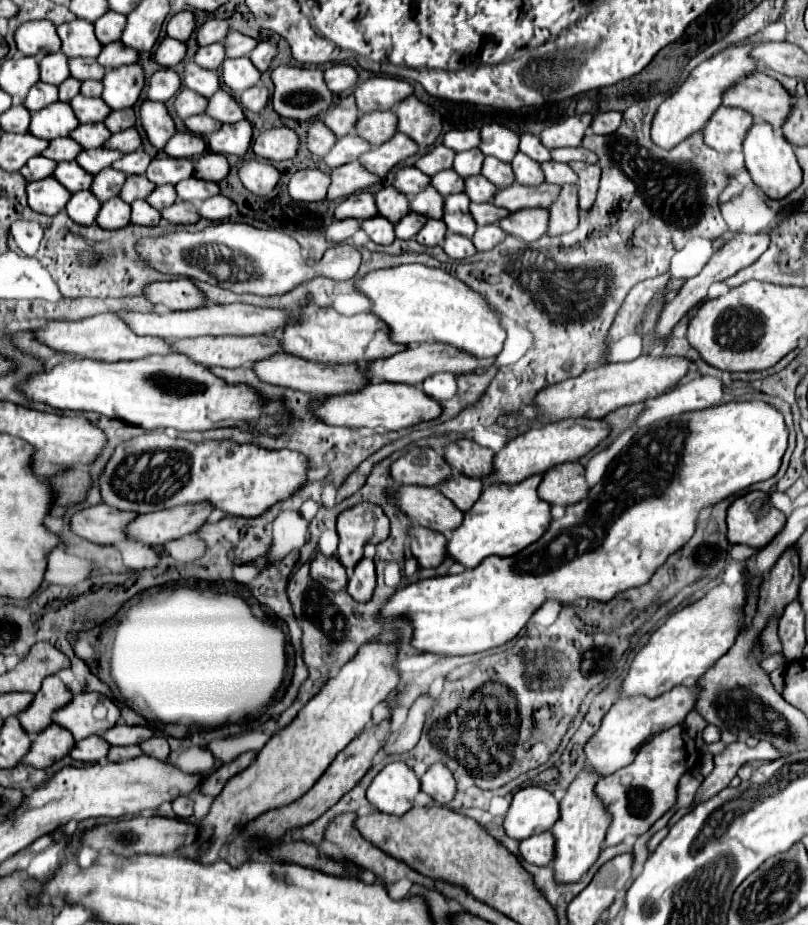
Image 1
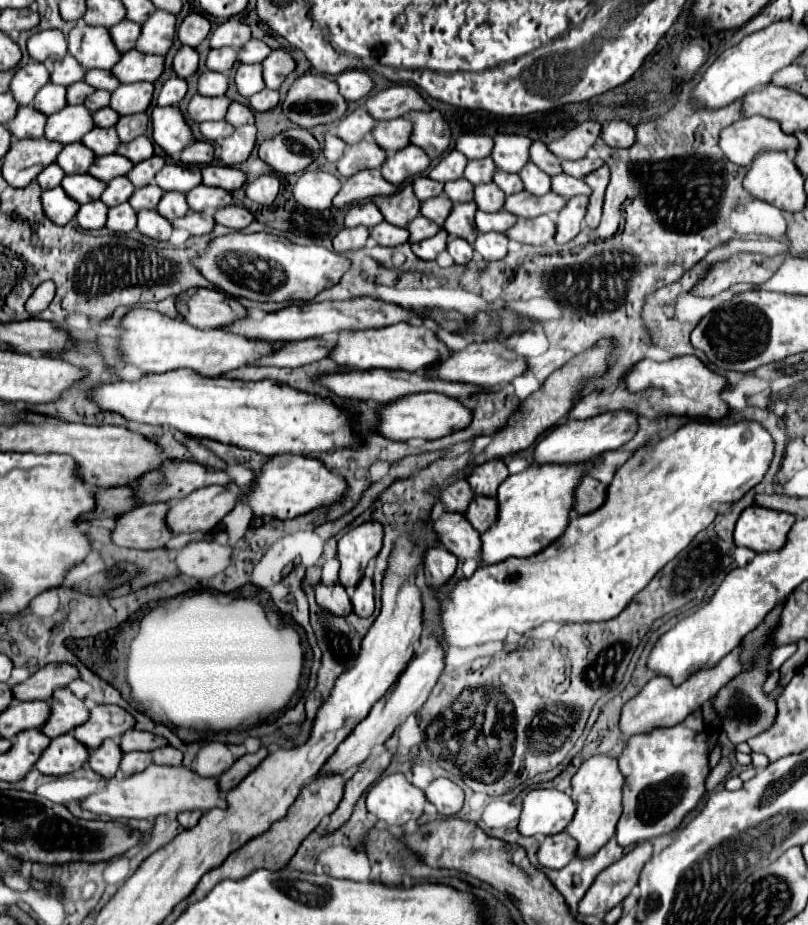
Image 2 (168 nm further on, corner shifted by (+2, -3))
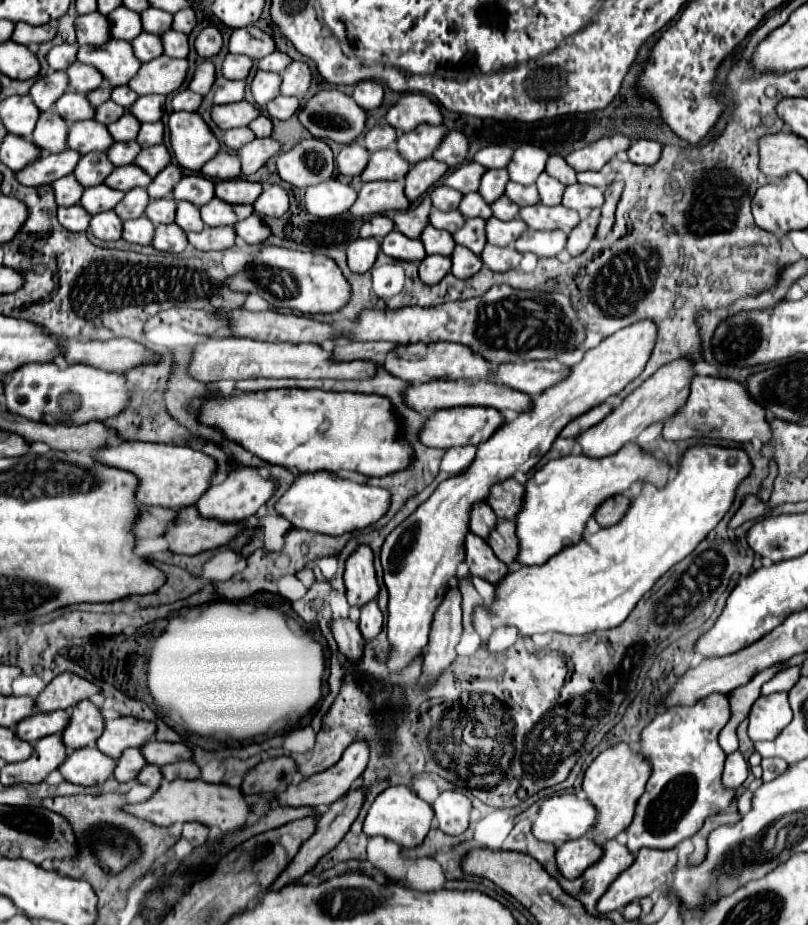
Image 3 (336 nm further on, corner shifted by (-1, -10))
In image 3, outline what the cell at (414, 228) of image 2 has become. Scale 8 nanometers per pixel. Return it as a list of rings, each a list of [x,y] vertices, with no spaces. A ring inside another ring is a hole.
[[[431,224],[423,230],[421,240],[425,244],[427,254],[441,254],[441,256],[451,256],[453,248],[457,246],[453,236],[447,230],[437,230]]]

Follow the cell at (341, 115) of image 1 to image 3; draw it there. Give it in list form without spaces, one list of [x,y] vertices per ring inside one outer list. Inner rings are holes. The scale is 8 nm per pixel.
[[[377,124],[363,136],[363,146],[369,152],[377,152],[387,146],[393,146],[395,140],[397,140],[397,132],[395,128],[391,128],[391,124]]]

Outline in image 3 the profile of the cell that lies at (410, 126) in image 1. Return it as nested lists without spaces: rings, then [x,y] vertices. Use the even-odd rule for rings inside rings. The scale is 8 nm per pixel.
[[[451,130],[451,132],[443,138],[443,142],[439,144],[439,148],[435,150],[433,158],[445,162],[445,164],[451,166],[451,168],[455,168],[455,166],[459,166],[459,164],[465,162],[467,152],[469,152],[469,140],[467,140],[461,132]]]

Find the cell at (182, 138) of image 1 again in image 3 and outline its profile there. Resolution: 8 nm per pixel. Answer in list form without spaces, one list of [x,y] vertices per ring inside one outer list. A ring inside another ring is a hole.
[[[219,152],[213,160],[209,160],[203,170],[203,176],[211,178],[211,180],[231,180],[231,178],[239,178],[241,176],[241,168],[239,168],[239,158],[231,152]]]

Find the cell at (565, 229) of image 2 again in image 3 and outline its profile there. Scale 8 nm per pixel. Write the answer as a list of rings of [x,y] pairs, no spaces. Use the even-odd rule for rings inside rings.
[[[593,210],[587,220],[583,220],[577,228],[571,230],[569,240],[567,240],[567,252],[571,256],[581,256],[587,250],[589,242],[595,238],[595,228],[599,224],[599,216],[601,216],[601,212]]]

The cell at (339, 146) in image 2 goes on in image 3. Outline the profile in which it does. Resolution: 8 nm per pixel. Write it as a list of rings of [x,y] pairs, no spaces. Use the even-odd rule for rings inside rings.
[[[351,142],[339,152],[337,168],[343,176],[359,176],[359,172],[363,172],[363,168],[367,166],[369,156],[371,154],[367,152],[367,148],[363,148],[359,142]]]

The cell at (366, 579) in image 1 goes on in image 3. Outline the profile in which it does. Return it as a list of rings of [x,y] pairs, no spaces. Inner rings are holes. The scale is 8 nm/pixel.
[[[371,602],[361,608],[359,628],[361,628],[361,634],[365,640],[375,640],[375,636],[379,636],[381,628],[383,628],[383,614],[377,608],[377,602]]]

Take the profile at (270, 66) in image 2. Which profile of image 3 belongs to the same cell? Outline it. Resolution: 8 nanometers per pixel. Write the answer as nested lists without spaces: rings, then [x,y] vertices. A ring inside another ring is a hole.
[[[293,62],[287,72],[281,74],[281,94],[285,96],[303,96],[311,86],[311,70],[305,62]]]

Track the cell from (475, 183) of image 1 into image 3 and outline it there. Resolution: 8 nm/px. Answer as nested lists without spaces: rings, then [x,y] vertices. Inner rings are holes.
[[[501,196],[499,200],[495,200],[491,208],[493,208],[493,216],[497,216],[499,220],[511,220],[511,218],[517,218],[519,214],[519,206],[511,202],[507,196]]]

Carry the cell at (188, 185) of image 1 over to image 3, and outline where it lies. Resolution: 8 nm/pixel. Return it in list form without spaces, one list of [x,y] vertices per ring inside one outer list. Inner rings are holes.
[[[213,198],[209,204],[201,206],[201,218],[207,226],[233,226],[239,220],[245,220],[253,214],[253,206],[233,206],[219,198]]]

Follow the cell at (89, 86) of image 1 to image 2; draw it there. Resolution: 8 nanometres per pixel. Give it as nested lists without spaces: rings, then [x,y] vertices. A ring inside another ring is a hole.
[[[94,91],[92,95],[86,97],[84,105],[90,109],[90,111],[96,111],[96,109],[102,109],[110,103],[110,93],[108,91]]]

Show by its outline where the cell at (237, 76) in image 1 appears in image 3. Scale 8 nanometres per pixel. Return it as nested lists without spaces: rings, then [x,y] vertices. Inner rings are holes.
[[[259,70],[253,78],[253,84],[251,84],[251,92],[253,92],[255,102],[259,106],[265,106],[275,96],[279,96],[279,86],[281,86],[281,76],[279,74]]]

